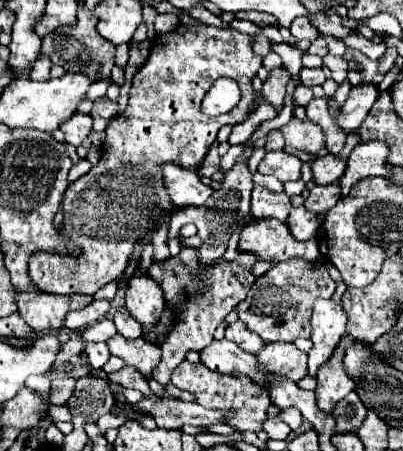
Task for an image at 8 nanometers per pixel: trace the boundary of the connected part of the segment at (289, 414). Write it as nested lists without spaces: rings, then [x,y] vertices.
[[[294,408],[280,410],[280,412],[278,412],[278,418],[280,418],[282,422],[286,422],[292,430],[296,430],[296,428],[300,426],[300,422],[302,422],[302,414],[298,414],[298,410],[294,410]]]

